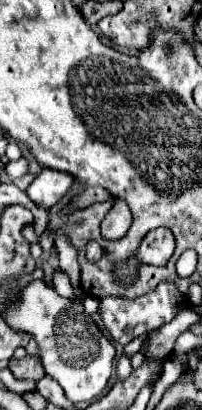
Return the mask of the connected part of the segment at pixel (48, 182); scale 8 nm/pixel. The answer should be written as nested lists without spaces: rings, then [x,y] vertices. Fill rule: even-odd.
[[[44,168],[36,180],[30,184],[26,194],[42,208],[52,208],[74,184],[74,176],[68,172],[58,172]]]

